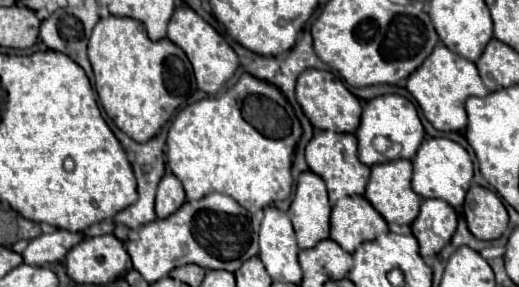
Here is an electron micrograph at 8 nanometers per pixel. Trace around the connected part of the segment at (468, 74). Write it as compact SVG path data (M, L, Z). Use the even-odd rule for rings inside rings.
M437 44L433 52L427 56L427 60L407 78L407 90L413 94L425 118L441 132L453 132L463 130L467 126L467 112L465 112L465 100L469 96L485 96L487 88L479 76L477 66L451 52L447 46Z

